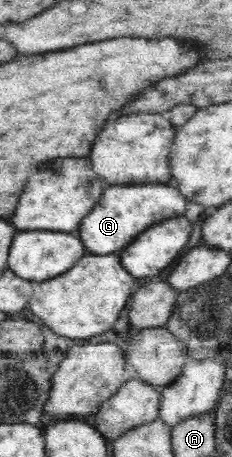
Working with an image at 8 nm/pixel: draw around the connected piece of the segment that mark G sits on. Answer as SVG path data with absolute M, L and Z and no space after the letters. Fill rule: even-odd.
M114 185L102 193L98 207L94 207L94 211L90 211L90 215L82 221L80 237L90 253L116 253L132 243L132 235L145 232L149 229L148 225L154 225L168 215L183 215L184 209L186 199L180 195L178 189L174 189L174 185ZM162 211L166 215L158 215Z

